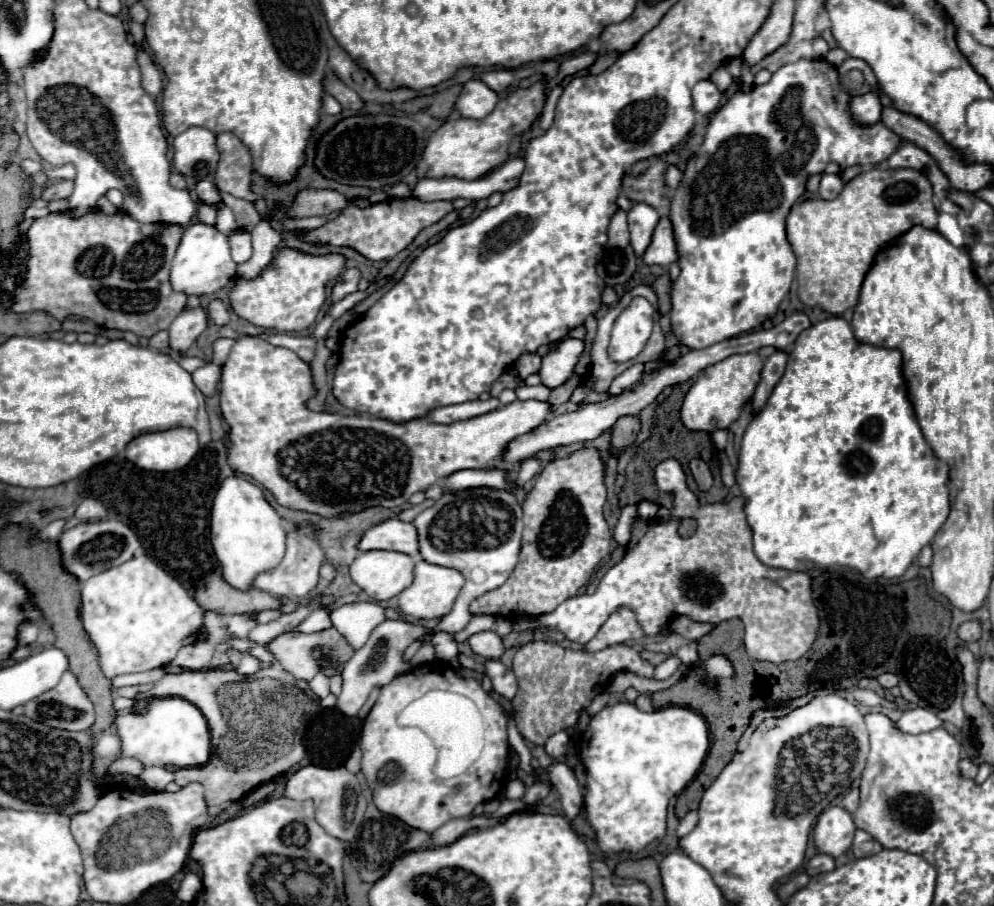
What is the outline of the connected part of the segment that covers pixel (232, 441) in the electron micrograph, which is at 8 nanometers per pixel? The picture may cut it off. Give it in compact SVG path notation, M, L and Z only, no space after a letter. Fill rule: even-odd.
M255 336L237 338L227 362L221 368L219 392L221 414L231 428L225 436L225 440L229 442L227 462L233 472L249 476L257 480L265 490L269 490L277 504L289 510L311 512L325 518L345 518L371 506L399 508L403 502L409 500L411 494L439 484L443 478L457 470L485 468L491 460L499 458L505 452L505 446L513 438L531 432L533 428L543 424L549 414L547 402L515 400L489 414L449 426L435 424L427 418L393 424L375 416L313 412L307 408L307 402L311 398L315 398L311 368L293 350L273 346Z

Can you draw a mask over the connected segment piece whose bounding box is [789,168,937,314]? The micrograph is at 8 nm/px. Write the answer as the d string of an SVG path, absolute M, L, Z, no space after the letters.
M873 168L869 172L861 172L859 176L855 176L853 180L849 180L843 188L843 192L835 198L835 200L821 200L821 198L811 198L811 200L803 200L799 204L795 204L791 210L789 210L789 244L797 256L797 292L799 292L799 300L807 306L819 306L821 310L825 312L831 312L831 314L843 314L847 308L855 306L857 304L857 298L859 298L859 288L861 288L861 282L873 262L873 256L887 244L891 242L893 238L897 238L899 234L907 232L911 226L923 226L923 228L935 228L937 226L937 210L933 206L933 190L931 190L931 182L917 170L879 170L879 168Z

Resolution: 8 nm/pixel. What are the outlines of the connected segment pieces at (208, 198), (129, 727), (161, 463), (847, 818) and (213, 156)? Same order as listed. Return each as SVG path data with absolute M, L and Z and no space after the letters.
M197 182L195 192L199 194L199 200L205 202L205 204L217 204L221 200L217 190L215 190L215 186L211 182Z
M153 698L147 704L147 710L139 716L135 716L131 710L117 712L115 718L119 736L121 736L121 756L135 756L143 760L145 766L167 766L173 764L177 768L189 768L189 766L201 766L209 760L211 754L211 740L209 740L209 726L205 716L187 700L181 698Z
M171 428L165 432L145 432L127 444L125 456L137 468L171 472L187 466L199 450L193 428Z
M829 806L817 820L813 840L819 852L839 858L851 848L855 830L853 818L845 808Z
M193 126L173 140L173 166L183 176L197 180L215 172L219 152L215 146L215 134L207 128Z

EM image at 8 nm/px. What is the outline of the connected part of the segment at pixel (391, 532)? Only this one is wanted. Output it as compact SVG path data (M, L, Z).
M389 518L369 528L357 542L357 550L397 550L409 556L417 556L417 530L413 524Z

